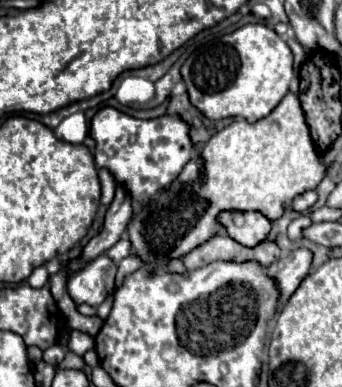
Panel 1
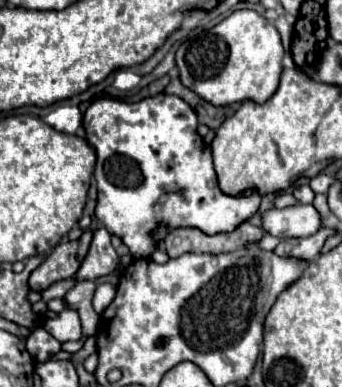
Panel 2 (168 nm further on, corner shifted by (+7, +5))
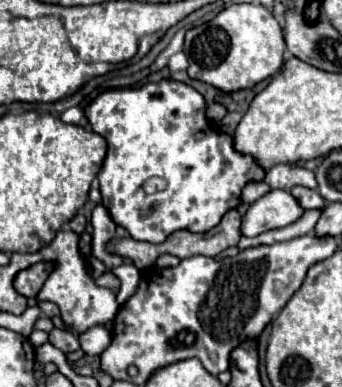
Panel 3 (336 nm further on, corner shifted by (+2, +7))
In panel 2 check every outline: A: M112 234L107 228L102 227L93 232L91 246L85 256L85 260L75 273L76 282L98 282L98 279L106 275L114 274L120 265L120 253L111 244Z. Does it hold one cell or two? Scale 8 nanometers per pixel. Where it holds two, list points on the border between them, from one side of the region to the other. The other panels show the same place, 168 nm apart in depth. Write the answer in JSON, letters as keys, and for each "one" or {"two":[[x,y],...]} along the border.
{"A":"one"}

